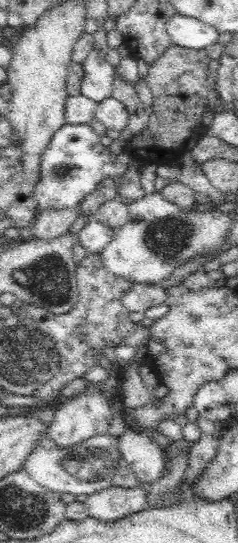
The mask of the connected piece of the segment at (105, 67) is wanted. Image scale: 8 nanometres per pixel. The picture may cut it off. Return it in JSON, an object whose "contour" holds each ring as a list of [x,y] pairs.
{"contour":[[[98,23],[98,25],[99,24],[100,27],[98,27],[96,32],[93,34],[94,45],[92,45],[92,49],[90,49],[88,57],[81,64],[83,67],[83,77],[80,83],[81,95],[96,101],[98,104],[104,101],[104,99],[112,96],[112,81],[114,81],[115,75],[115,67],[112,67],[112,64],[106,60],[106,55],[108,55],[110,47],[106,41],[104,23]]]}

